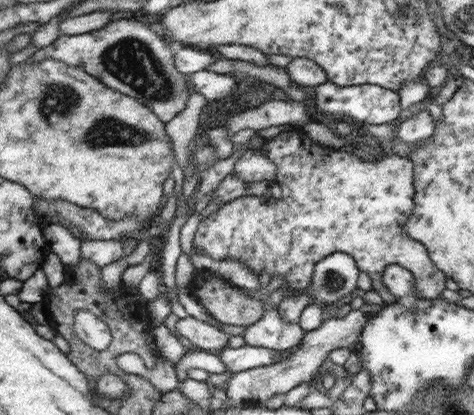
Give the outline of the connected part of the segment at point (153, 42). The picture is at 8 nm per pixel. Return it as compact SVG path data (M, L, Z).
M136 19L114 20L106 27L80 35L65 35L34 55L34 61L57 59L80 67L108 87L135 97L166 123L182 113L189 102L188 79L176 65L177 46Z

